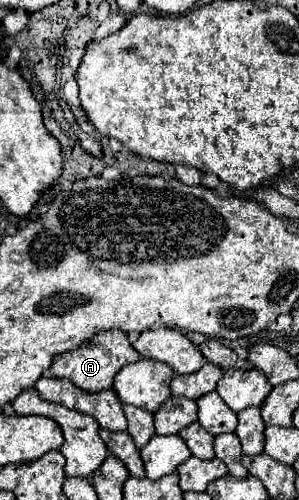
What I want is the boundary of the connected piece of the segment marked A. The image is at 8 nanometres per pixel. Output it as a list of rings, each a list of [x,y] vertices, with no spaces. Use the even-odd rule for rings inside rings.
[[[103,330],[97,332],[91,340],[87,340],[83,346],[55,356],[55,360],[49,366],[51,376],[55,378],[67,378],[75,386],[87,390],[87,392],[99,392],[99,390],[109,390],[113,386],[115,374],[129,362],[137,362],[139,354],[137,350],[129,344],[127,334],[121,330]]]

